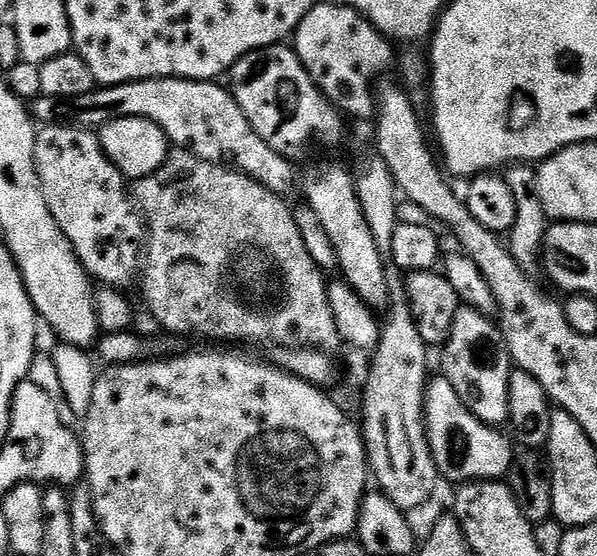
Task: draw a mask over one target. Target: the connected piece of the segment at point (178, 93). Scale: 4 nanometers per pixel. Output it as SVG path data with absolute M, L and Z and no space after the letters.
M155 77L145 81L127 81L121 85L105 85L90 90L86 95L74 95L73 97L46 97L37 96L36 102L31 102L30 112L41 126L46 125L73 125L75 129L95 130L101 125L110 123L114 119L150 119L168 137L169 142L177 149L189 149L194 155L198 155L207 161L215 161L221 165L227 165L229 169L236 170L237 173L245 173L247 177L252 177L262 187L281 195L288 195L292 188L297 188L298 177L292 170L293 162L289 158L283 157L246 119L242 107L233 99L231 92L224 89L215 80L211 81L188 81L184 77Z

